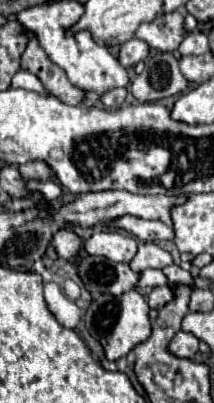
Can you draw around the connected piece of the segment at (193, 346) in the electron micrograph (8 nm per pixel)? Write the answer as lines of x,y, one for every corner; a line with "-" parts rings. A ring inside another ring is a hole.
178,331
172,341
168,343
168,351
176,357
184,357
184,359
192,359
198,353
198,339
192,333
186,331

